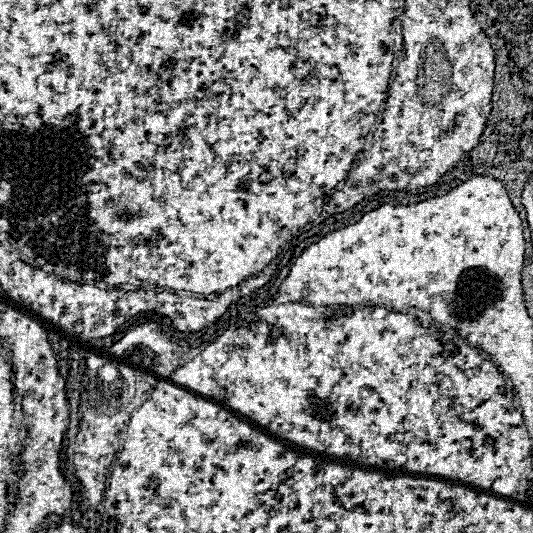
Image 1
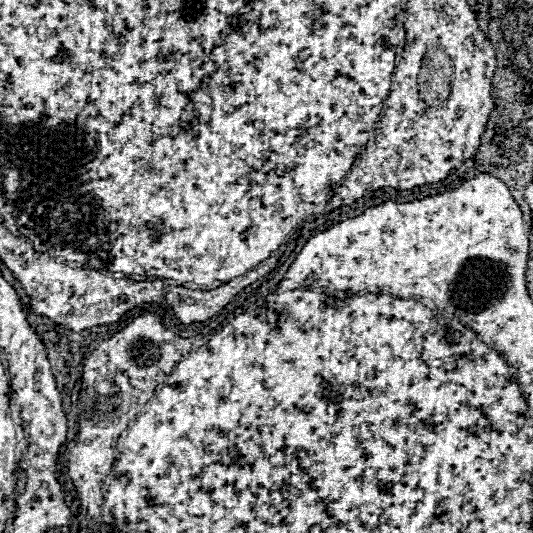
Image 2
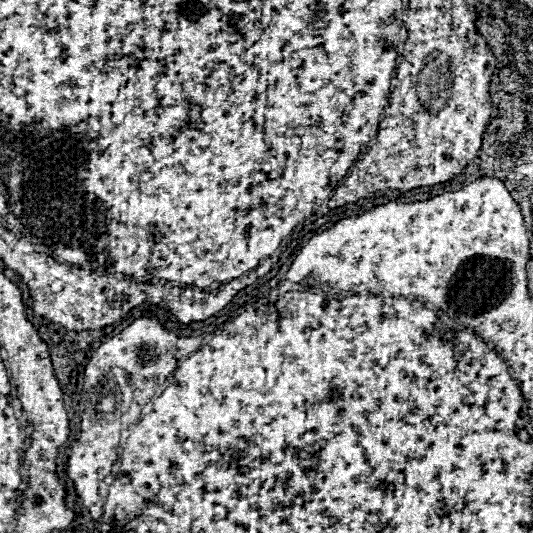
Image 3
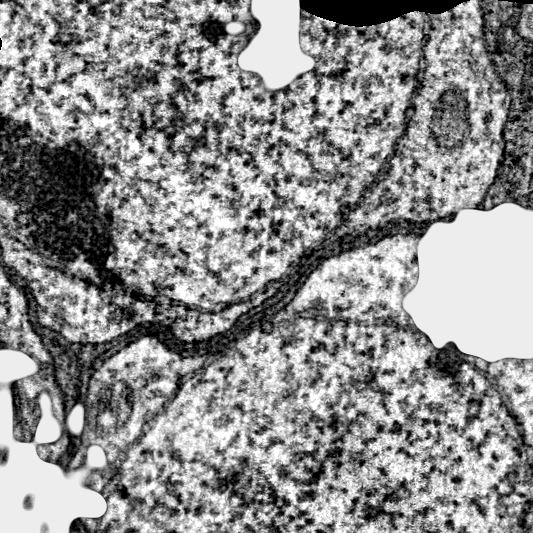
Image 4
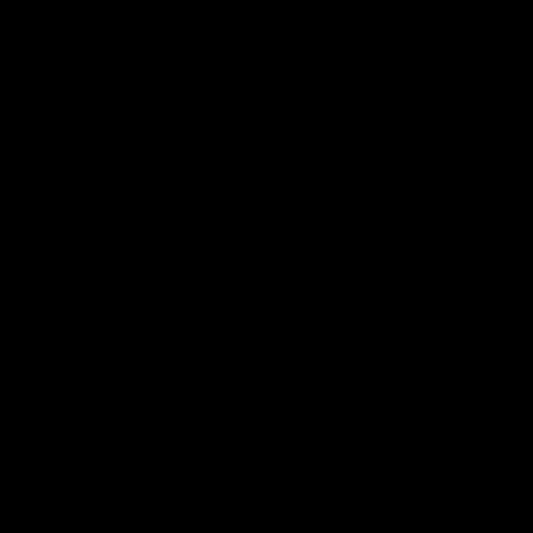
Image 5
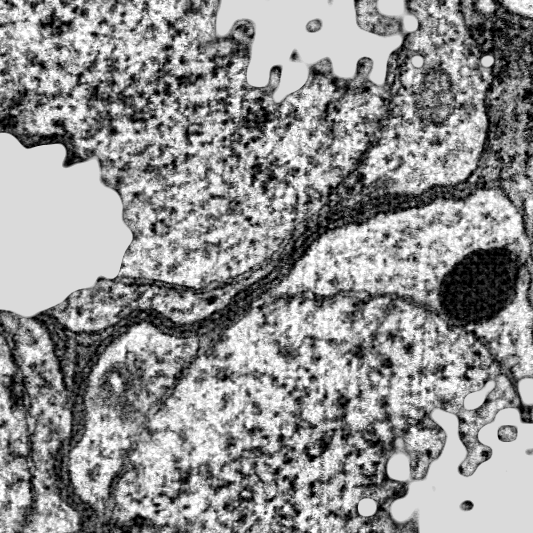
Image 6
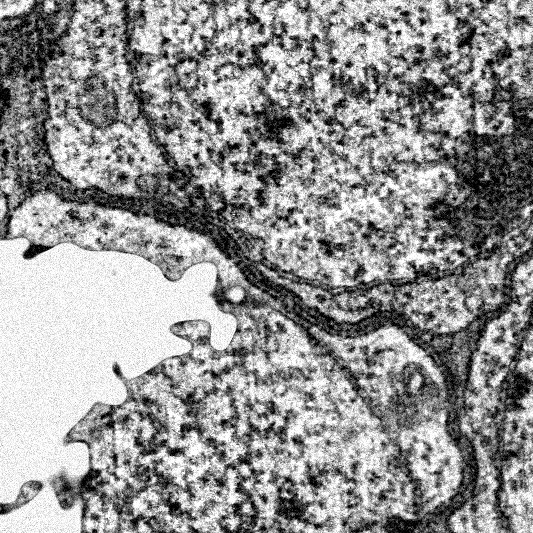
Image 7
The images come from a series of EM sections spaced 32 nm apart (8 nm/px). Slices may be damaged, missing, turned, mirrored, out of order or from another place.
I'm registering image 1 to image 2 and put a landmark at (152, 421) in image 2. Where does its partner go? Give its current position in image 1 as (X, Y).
(156, 410)

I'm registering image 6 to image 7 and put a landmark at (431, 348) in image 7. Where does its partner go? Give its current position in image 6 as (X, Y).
(101, 348)

